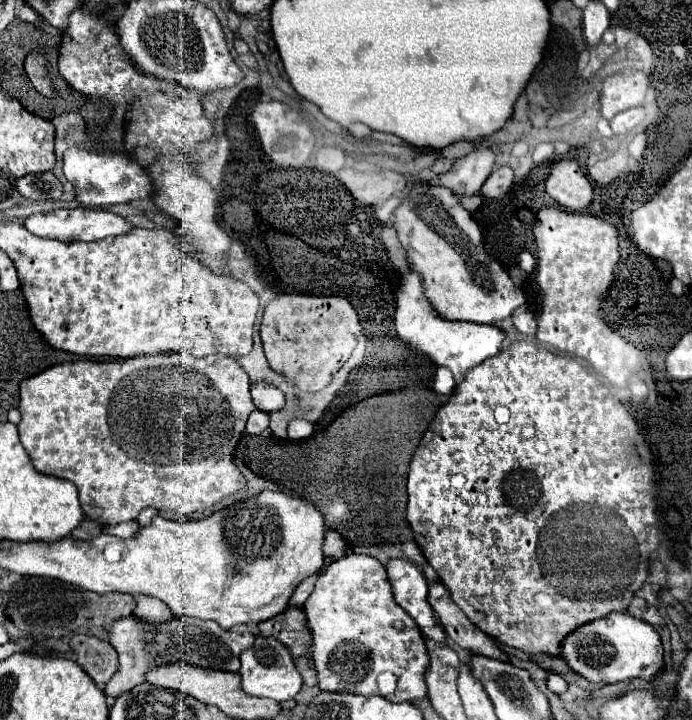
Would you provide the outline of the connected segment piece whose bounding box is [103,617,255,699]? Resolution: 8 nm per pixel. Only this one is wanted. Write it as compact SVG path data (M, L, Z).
M117 619L113 627L107 627L109 643L119 653L119 669L105 685L103 693L111 699L117 699L121 693L131 691L135 685L143 681L143 675L153 663L175 663L177 659L199 665L211 667L219 671L239 671L239 655L247 647L253 645L255 635L247 625L237 625L229 631L217 627L213 621L201 619L173 619L163 623L163 627L145 627L145 623L137 623L137 619Z

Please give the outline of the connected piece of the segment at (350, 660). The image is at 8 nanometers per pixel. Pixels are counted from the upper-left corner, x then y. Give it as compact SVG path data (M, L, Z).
M349 553L331 563L317 577L303 611L311 631L307 655L317 673L319 689L349 695L377 695L377 675L393 671L399 681L397 693L389 701L413 703L427 697L425 671L429 669L429 653L425 639L413 619L393 603L393 595L389 595L389 585L385 583L385 567L375 557Z

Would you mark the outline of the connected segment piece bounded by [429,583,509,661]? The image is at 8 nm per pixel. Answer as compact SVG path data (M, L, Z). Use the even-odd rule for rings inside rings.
M429 583L429 605L435 609L447 635L451 637L451 641L455 641L463 649L475 651L485 657L503 659L503 661L509 659L509 655L503 649L499 649L497 643L487 633L483 633L479 627L475 627L465 617L465 613L451 601L445 585Z

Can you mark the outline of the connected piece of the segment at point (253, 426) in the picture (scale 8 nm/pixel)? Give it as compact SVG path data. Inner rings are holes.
M255 409L251 415L249 415L249 419L247 419L247 433L251 433L251 435L259 435L259 433L263 433L265 429L269 427L269 415L265 413L265 411L259 411L259 409Z

